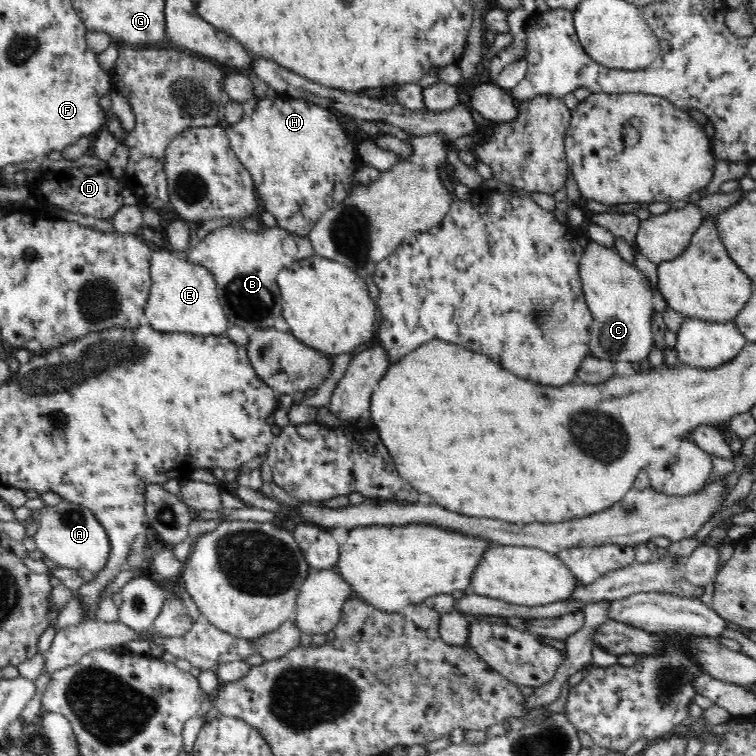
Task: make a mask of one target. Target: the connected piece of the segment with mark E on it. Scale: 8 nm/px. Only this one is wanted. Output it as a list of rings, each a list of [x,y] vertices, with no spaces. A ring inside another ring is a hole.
[[[164,247],[150,254],[150,296],[144,306],[146,323],[160,332],[185,332],[220,336],[229,327],[229,319],[218,298],[216,279],[200,264],[192,264],[185,253]]]

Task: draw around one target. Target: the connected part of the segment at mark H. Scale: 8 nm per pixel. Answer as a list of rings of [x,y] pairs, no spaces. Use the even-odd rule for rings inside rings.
[[[282,95],[272,96],[268,98],[254,98],[247,100],[243,103],[242,120],[236,122],[237,124],[224,125],[224,130],[228,139],[230,139],[230,146],[238,157],[238,160],[246,167],[246,170],[250,173],[254,183],[254,190],[256,191],[256,196],[262,205],[263,210],[270,212],[274,215],[277,220],[277,226],[281,229],[286,229],[291,233],[307,237],[310,229],[314,228],[314,224],[322,218],[330,210],[334,208],[335,205],[342,204],[344,200],[353,189],[353,185],[356,183],[354,174],[356,169],[356,147],[354,141],[350,140],[345,128],[341,124],[341,121],[337,119],[337,116],[330,110],[314,103],[304,101],[304,99],[294,99],[292,96],[282,97]]]

